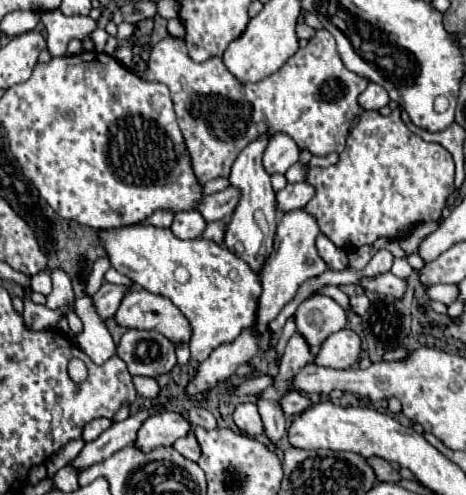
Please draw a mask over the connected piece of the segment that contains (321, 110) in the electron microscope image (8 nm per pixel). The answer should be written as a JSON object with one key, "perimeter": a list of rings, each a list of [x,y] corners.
{"perimeter":[[[318,28],[314,38],[308,40],[308,46],[298,50],[294,56],[286,60],[286,64],[272,76],[256,82],[256,84],[242,84],[238,82],[222,64],[222,58],[208,58],[206,62],[194,62],[188,52],[186,44],[182,38],[164,38],[150,50],[148,58],[148,70],[138,74],[140,78],[152,80],[152,82],[162,82],[170,88],[174,110],[178,116],[178,126],[184,134],[190,158],[192,158],[192,168],[200,184],[206,184],[208,180],[214,180],[218,176],[228,176],[230,166],[238,152],[250,144],[254,138],[260,134],[276,134],[284,132],[294,138],[294,142],[300,148],[310,150],[312,154],[318,156],[328,156],[332,152],[340,154],[346,144],[348,130],[352,126],[352,120],[360,114],[358,106],[358,96],[366,88],[366,78],[350,72],[338,52],[336,52],[336,42],[332,34],[324,28]]]}

